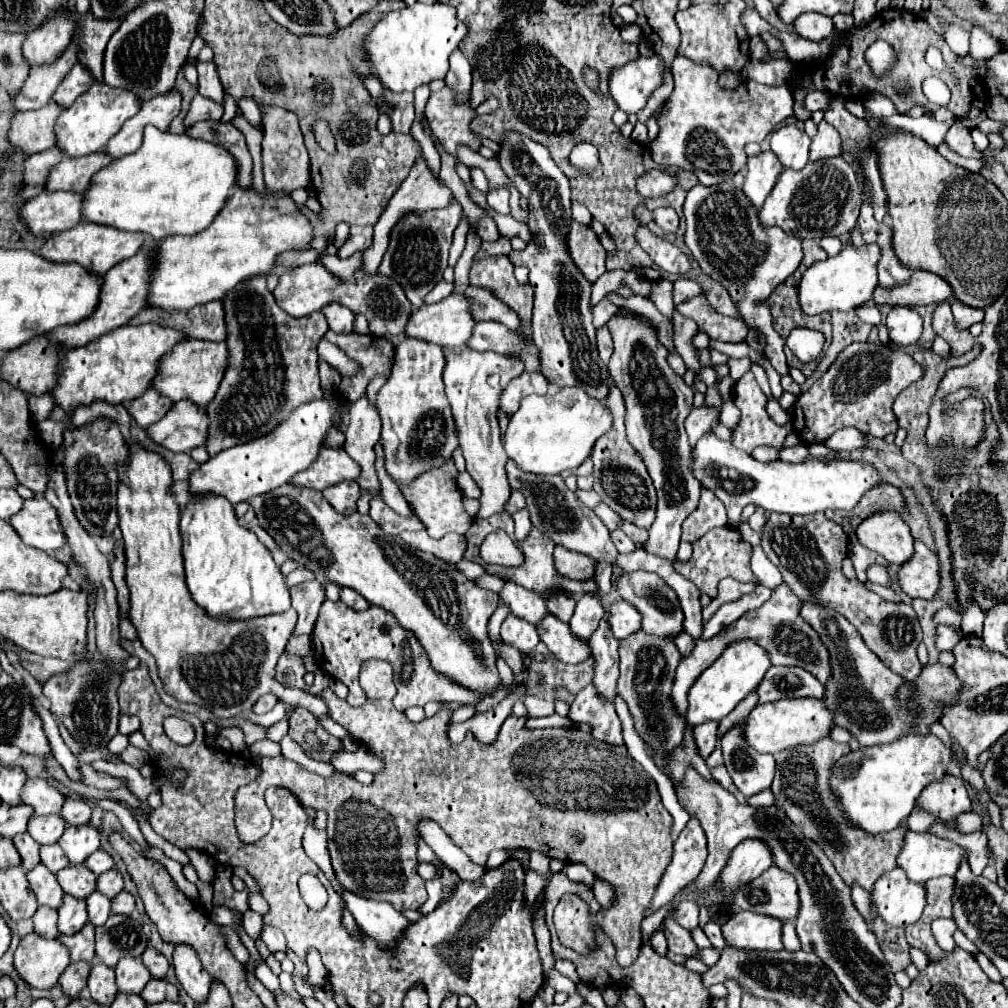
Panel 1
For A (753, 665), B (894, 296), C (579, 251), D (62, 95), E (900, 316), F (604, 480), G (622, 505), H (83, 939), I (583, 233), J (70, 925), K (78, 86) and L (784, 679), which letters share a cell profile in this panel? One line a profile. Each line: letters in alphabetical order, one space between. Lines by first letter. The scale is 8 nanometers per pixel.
A
B
C I
D K
E
F G
H
J
L

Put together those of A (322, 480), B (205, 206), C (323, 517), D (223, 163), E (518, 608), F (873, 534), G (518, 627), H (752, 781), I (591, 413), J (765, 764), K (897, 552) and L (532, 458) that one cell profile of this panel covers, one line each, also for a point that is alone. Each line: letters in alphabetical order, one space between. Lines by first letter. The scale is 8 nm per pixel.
A
B D
C
E
F K
G
H J
I L

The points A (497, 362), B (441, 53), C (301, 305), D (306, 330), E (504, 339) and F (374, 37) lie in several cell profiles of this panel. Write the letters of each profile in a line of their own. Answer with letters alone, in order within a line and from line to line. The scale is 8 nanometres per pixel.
A
B F
C
D
E

